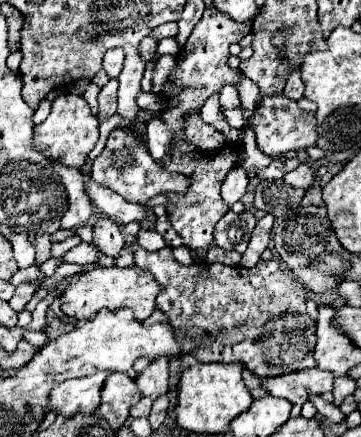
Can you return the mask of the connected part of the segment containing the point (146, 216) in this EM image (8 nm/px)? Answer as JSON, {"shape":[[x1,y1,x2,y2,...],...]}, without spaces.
{"shape":[[80,168,80,174,84,176,84,186,86,186,88,198,92,200,92,204,102,214,106,214,112,220,118,220,118,224,122,224,122,226,126,226,132,220,140,220,144,230,154,228,154,218,156,216,152,212,146,212,142,204,130,204,120,194,112,192,110,188,104,188,102,184,96,184,84,168]]}

